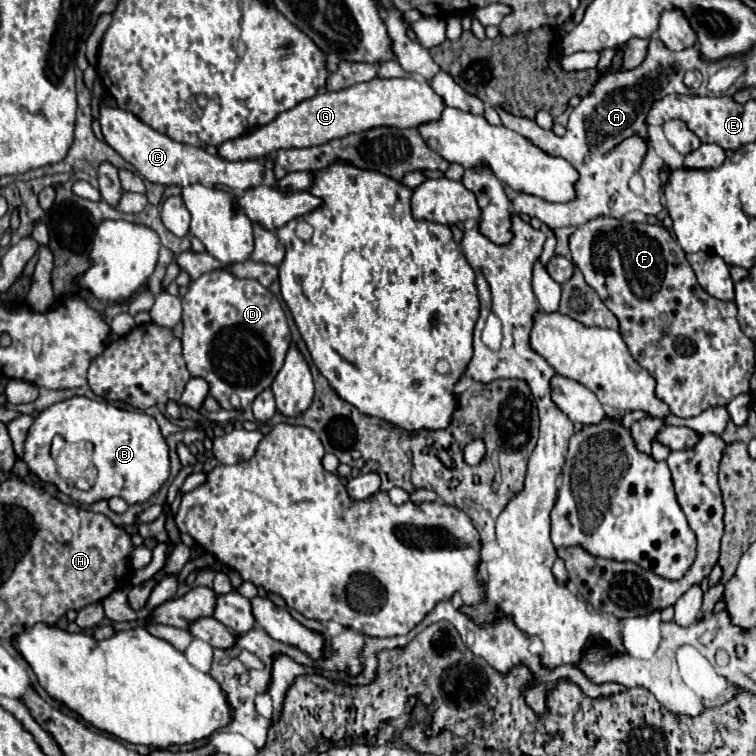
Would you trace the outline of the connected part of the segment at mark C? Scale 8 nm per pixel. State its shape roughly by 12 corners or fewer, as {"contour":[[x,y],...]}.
{"contour":[[100,104],[108,146],[156,184],[246,190],[264,164],[180,144]]}

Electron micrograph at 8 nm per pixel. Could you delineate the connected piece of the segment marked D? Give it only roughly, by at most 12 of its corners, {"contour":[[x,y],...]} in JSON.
{"contour":[[230,270],[182,298],[182,356],[224,410],[292,344],[278,298]]}

